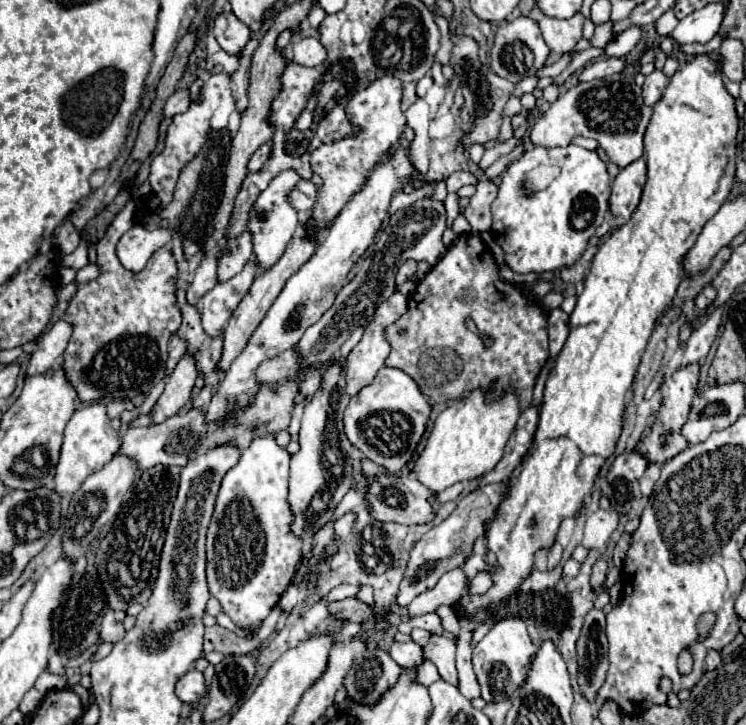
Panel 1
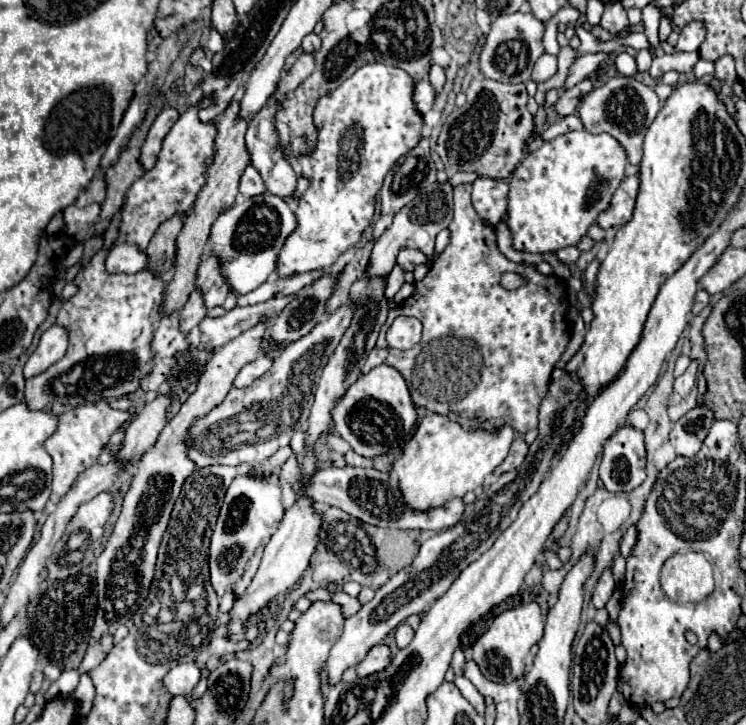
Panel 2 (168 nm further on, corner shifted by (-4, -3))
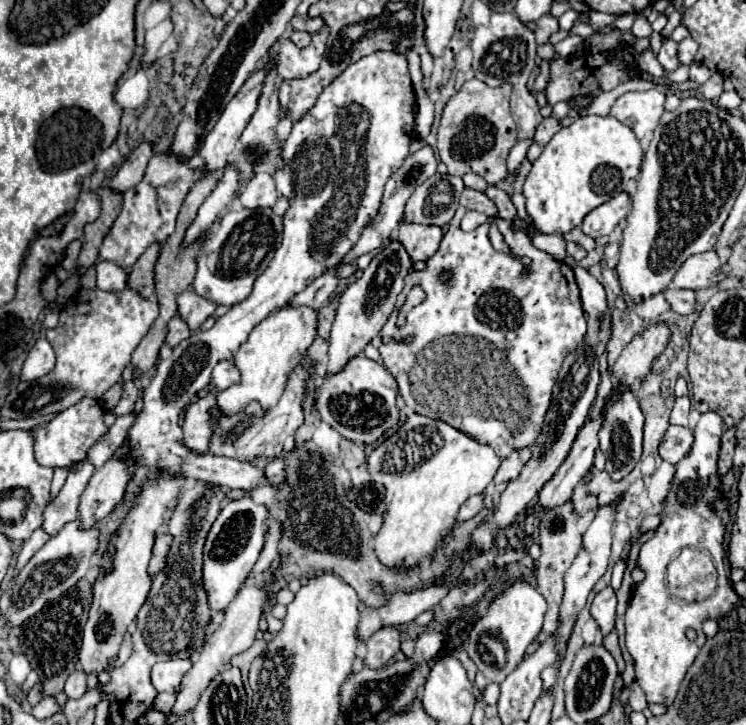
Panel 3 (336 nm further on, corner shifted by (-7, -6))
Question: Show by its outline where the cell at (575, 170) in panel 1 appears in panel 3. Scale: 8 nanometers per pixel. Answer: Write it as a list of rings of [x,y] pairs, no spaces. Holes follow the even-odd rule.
[[[583,116],[559,130],[525,176],[527,216],[539,234],[569,234],[597,206],[609,202],[639,174],[643,150],[635,134],[609,116]]]

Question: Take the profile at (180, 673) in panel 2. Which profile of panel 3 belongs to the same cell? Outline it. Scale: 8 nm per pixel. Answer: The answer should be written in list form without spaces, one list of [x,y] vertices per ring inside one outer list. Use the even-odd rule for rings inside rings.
[[[169,660],[159,662],[151,670],[151,680],[157,692],[179,692],[185,674],[191,670],[191,660]]]

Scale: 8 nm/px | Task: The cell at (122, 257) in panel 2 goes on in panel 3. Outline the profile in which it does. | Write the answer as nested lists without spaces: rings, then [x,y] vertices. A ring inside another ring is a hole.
[[[99,262],[97,264],[97,286],[107,292],[117,292],[127,288],[129,270],[115,262]]]

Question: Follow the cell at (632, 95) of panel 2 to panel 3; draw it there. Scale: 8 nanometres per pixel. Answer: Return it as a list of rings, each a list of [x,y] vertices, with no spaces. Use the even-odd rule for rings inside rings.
[[[655,88],[645,92],[627,92],[615,100],[609,116],[629,126],[639,142],[647,144],[663,114],[663,102],[665,94]]]

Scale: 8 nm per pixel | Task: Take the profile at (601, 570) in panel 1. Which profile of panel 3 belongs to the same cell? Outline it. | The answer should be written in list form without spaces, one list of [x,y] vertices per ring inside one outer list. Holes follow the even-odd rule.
[[[611,586],[597,592],[597,596],[591,604],[591,616],[599,624],[603,634],[609,634],[615,628],[615,606],[617,606],[617,598],[615,598],[615,590]]]

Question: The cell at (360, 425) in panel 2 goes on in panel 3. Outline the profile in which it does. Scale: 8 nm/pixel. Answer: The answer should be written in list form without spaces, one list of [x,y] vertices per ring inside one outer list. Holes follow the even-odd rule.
[[[363,354],[357,356],[335,376],[325,376],[319,386],[319,400],[315,408],[323,422],[335,428],[343,438],[357,444],[375,444],[389,428],[399,424],[399,406],[397,406],[397,382],[391,372]]]

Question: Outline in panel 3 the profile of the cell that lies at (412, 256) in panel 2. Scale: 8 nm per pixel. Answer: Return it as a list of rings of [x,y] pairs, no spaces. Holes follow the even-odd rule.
[[[399,224],[399,240],[413,262],[429,260],[441,244],[441,228],[421,224]]]

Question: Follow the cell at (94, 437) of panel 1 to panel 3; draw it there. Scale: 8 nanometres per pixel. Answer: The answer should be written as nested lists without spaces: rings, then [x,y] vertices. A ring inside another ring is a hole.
[[[93,398],[81,400],[79,404],[59,412],[51,422],[47,422],[47,426],[35,428],[35,458],[43,466],[71,470],[75,462],[87,460],[89,450],[109,432],[109,426],[105,424],[103,418],[105,418],[105,410]]]

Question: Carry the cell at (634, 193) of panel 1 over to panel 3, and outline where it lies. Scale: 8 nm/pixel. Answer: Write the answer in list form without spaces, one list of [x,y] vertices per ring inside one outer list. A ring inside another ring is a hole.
[[[619,192],[607,204],[601,204],[593,212],[589,212],[581,224],[581,230],[591,238],[607,236],[621,220],[629,216],[629,212],[631,212],[631,196],[627,192]]]

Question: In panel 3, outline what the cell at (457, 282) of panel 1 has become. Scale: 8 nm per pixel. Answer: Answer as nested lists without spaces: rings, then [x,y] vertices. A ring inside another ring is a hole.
[[[465,188],[459,200],[457,214],[453,216],[449,232],[443,236],[439,250],[435,252],[435,256],[431,256],[431,260],[427,260],[427,268],[423,272],[413,270],[405,276],[405,288],[397,296],[391,318],[371,344],[381,352],[385,368],[395,376],[399,394],[407,406],[411,406],[417,414],[451,424],[453,428],[475,438],[481,444],[489,444],[501,458],[505,458],[517,448],[533,446],[551,402],[551,390],[557,380],[557,372],[565,356],[575,352],[577,344],[585,340],[585,334],[587,322],[573,270],[565,262],[553,260],[549,254],[537,250],[523,230],[513,228],[507,220],[499,220],[497,208],[493,200],[487,198],[487,194]],[[469,210],[479,210],[495,220],[499,232],[505,238],[505,244],[509,246],[509,252],[497,252],[491,246],[489,224],[481,224],[473,232],[461,230],[461,218]],[[525,256],[529,256],[531,260],[529,274],[525,274],[525,264],[521,262],[521,258]],[[413,286],[421,286],[427,298],[407,314],[405,326],[399,328],[397,312],[403,306],[409,288]],[[385,336],[393,340],[389,344],[383,344]],[[403,336],[413,336],[413,342],[401,344],[399,338]],[[521,394],[525,394],[527,408],[517,408]],[[479,400],[489,402],[489,408],[479,408]]]

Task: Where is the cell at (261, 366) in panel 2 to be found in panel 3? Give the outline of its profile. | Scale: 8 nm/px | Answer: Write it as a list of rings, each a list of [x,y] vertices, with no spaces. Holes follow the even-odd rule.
[[[223,360],[223,362],[219,362],[219,364],[215,366],[215,370],[213,370],[213,380],[211,380],[211,382],[215,384],[217,390],[227,390],[229,386],[241,382],[241,372],[235,368],[233,362]]]

